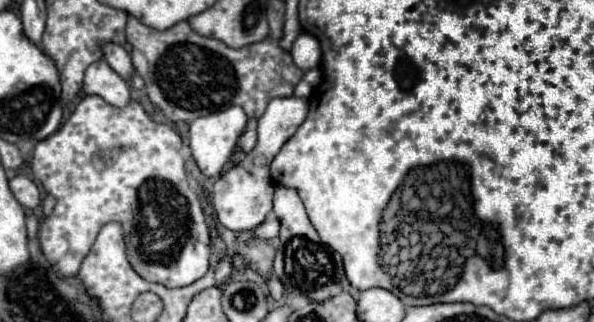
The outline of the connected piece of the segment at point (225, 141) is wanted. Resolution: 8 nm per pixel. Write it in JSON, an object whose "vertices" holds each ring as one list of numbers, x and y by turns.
{"vertices":[[231,106,227,110,221,110,221,112,213,112,213,114,207,114,207,116,201,116,197,120,193,120,189,124,189,146,191,146,191,154,199,166,199,170,205,174,205,176,219,176,225,168,225,164,231,160,233,156,233,146,243,130,247,122,247,114,243,114,243,108,241,106]]}

